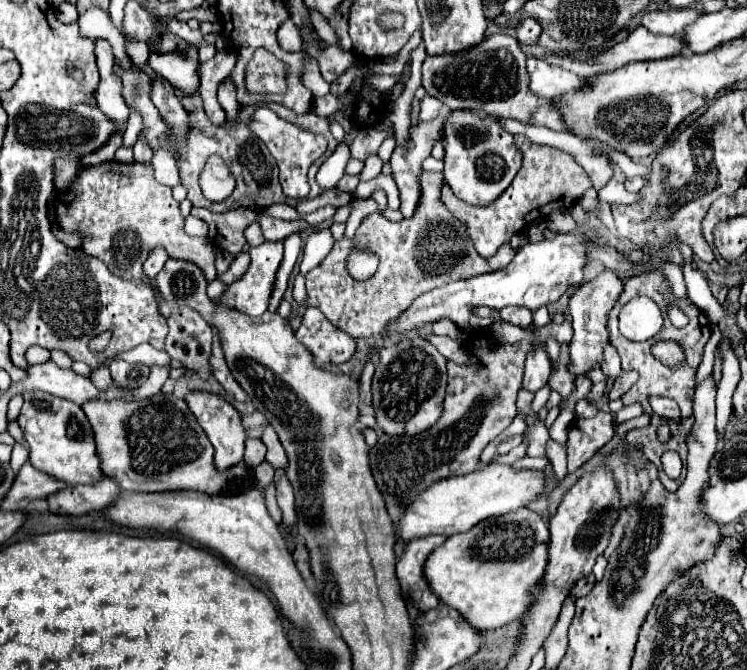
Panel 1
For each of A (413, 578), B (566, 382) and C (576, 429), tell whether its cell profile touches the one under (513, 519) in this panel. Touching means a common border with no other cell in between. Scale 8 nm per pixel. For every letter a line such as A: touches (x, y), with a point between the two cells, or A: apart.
A: touches (424, 575)
B: apart
C: apart

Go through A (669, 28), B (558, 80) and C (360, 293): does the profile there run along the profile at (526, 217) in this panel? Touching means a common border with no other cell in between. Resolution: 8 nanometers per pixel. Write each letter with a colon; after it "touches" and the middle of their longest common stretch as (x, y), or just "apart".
A: apart
B: apart
C: touches (478, 251)

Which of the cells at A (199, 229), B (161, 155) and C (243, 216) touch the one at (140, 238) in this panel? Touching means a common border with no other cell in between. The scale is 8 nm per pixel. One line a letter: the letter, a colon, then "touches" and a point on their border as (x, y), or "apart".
A: touches (189, 234)
B: touches (156, 179)
C: touches (211, 241)

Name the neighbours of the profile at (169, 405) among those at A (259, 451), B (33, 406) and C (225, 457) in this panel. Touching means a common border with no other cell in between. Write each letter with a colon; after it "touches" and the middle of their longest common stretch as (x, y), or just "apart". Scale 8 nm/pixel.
A: touches (247, 466)
B: touches (94, 439)
C: touches (208, 440)

